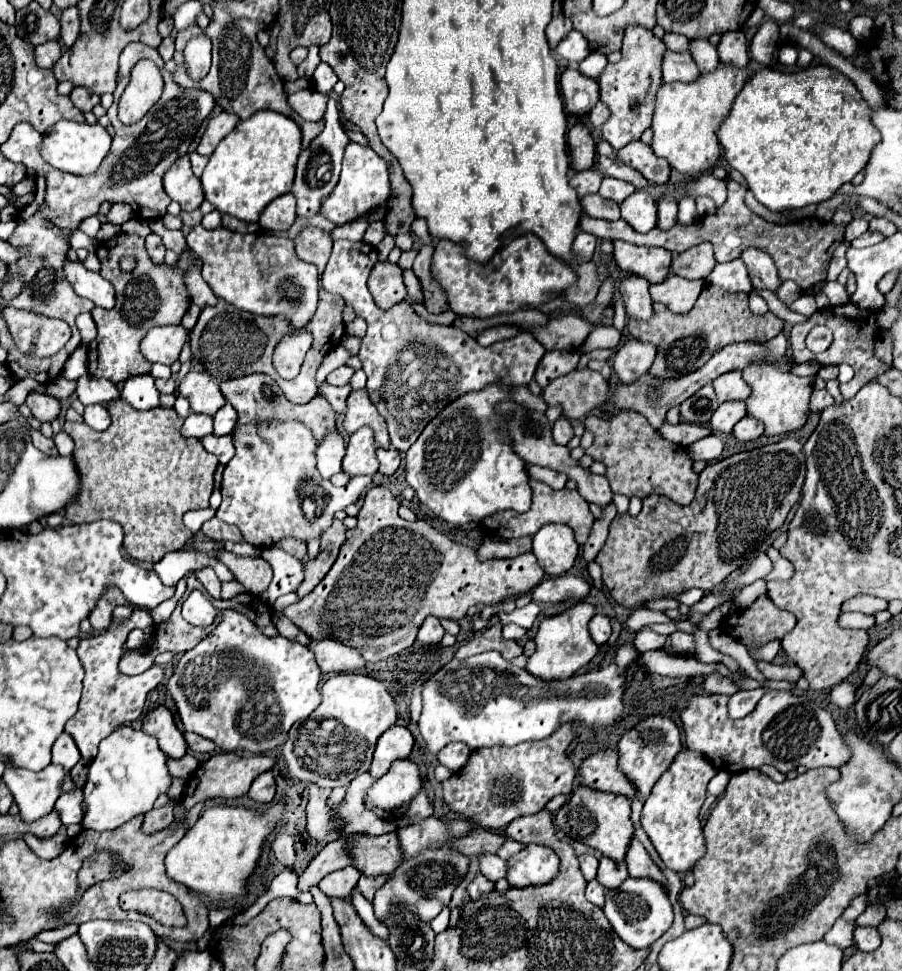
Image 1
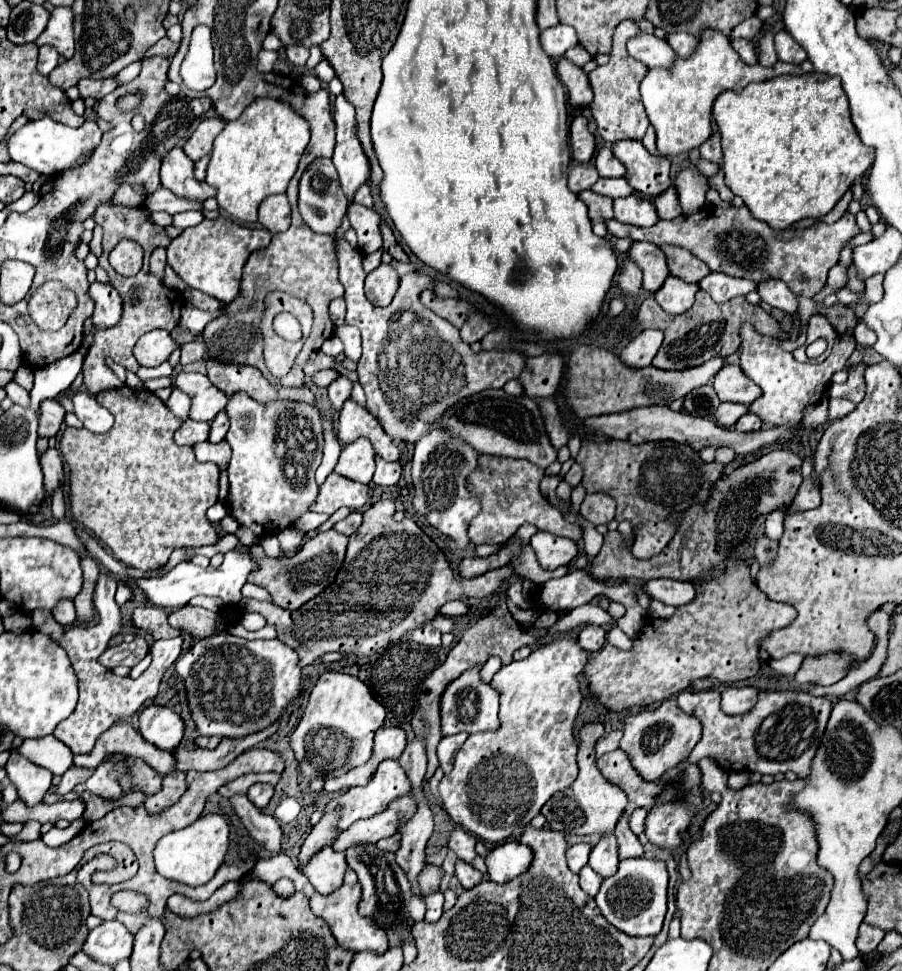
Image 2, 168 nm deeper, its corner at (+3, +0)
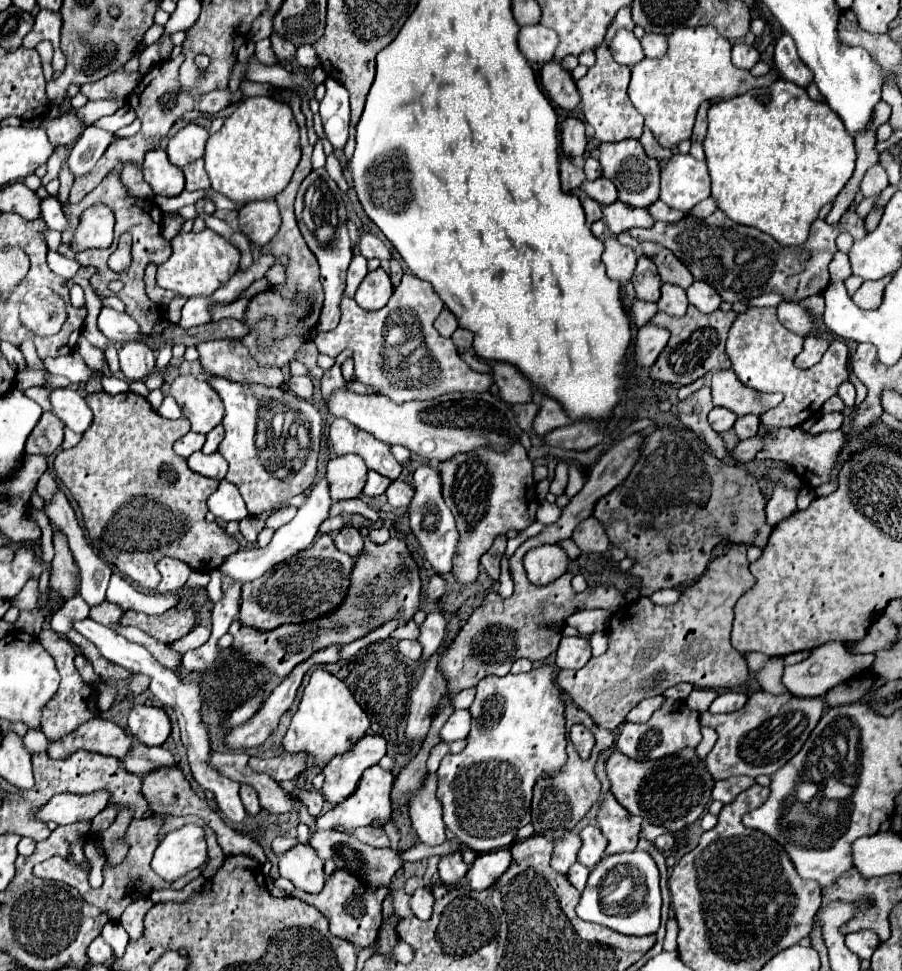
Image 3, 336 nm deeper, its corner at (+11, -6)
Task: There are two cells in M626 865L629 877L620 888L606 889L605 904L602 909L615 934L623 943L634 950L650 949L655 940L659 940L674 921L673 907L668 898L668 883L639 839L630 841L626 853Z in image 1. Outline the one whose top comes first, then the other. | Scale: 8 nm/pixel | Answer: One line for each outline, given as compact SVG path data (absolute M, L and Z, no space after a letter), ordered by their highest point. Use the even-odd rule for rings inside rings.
M639 839L630 841L630 846L626 853L626 865L629 877L636 879L647 877L650 880L656 880L666 890L668 889L665 875L657 864L653 862L643 844L639 842Z
M628 877L620 888L606 889L605 904L602 909L622 942L634 950L642 950L650 949L655 940L659 940L671 927L674 921L671 905L668 891L656 880L647 877L639 879Z

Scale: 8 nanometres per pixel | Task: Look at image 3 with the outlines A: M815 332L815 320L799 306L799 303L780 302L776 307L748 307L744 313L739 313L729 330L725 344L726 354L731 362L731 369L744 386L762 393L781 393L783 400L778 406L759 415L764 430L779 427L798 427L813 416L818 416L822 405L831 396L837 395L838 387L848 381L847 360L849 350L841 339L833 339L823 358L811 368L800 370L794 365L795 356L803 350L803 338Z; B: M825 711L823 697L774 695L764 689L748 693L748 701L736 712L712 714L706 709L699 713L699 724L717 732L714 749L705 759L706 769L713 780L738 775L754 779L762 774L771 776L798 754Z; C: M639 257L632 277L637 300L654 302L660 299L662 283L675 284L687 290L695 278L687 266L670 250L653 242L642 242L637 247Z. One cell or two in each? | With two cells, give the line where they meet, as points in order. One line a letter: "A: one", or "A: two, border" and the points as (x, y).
A: two, border (776, 307), (777, 319), (786, 328), (797, 333), (802, 338)
B: one
C: two, border (639, 255), (645, 254), (651, 259), (657, 268), (659, 278), (663, 282)

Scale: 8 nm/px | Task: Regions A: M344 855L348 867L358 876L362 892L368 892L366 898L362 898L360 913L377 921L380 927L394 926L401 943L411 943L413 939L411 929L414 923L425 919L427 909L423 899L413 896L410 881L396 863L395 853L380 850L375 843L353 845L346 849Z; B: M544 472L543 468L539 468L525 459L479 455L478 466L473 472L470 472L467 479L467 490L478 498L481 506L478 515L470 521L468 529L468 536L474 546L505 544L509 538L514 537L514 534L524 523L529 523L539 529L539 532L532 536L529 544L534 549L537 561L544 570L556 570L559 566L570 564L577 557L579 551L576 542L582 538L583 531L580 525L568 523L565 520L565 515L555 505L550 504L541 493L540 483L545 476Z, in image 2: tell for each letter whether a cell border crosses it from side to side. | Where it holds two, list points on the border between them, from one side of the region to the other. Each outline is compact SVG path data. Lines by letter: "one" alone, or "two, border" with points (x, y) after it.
A: one
B: two, border (539, 531), (544, 530), (556, 535), (569, 537), (575, 543)

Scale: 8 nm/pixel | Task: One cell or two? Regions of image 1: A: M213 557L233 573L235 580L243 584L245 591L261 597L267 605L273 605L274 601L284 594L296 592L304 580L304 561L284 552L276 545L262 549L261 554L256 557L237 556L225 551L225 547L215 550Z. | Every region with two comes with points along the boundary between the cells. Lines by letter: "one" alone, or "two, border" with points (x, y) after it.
A: two, border (259, 556), (268, 563), (272, 570), (270, 582), (260, 596)

